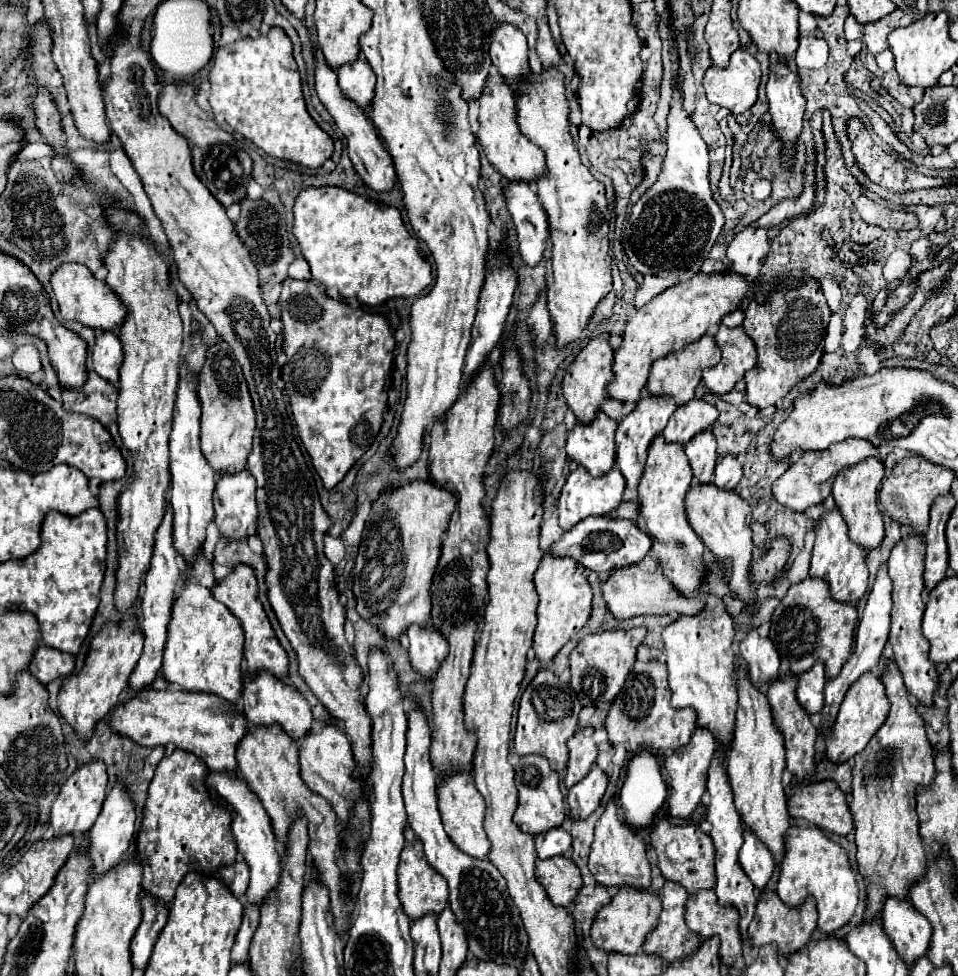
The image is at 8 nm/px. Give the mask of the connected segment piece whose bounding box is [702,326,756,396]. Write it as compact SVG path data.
M720 326L716 332L716 342L722 350L722 360L714 368L704 370L702 378L712 394L722 396L730 392L738 380L744 378L744 372L756 366L756 346L742 326Z

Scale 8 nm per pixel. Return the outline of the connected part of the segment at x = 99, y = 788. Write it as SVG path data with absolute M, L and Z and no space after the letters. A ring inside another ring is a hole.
M90 760L78 766L76 772L62 784L60 794L52 804L50 824L54 828L54 836L90 830L90 826L96 822L102 810L102 802L106 798L106 784L108 784L108 774L106 774L106 764L102 760Z

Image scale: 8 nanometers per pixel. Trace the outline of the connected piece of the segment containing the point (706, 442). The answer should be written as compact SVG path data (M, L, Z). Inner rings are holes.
M710 430L698 432L688 444L686 444L686 456L690 460L690 466L694 470L694 478L702 484L712 482L714 466L716 466L716 438Z

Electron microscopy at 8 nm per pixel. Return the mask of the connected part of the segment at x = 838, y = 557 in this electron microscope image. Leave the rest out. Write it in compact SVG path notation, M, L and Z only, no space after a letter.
M838 508L824 512L822 518L816 522L814 532L816 532L816 544L810 562L810 576L824 578L830 584L830 594L834 600L856 604L868 588L868 566L864 548L850 540L848 526Z

